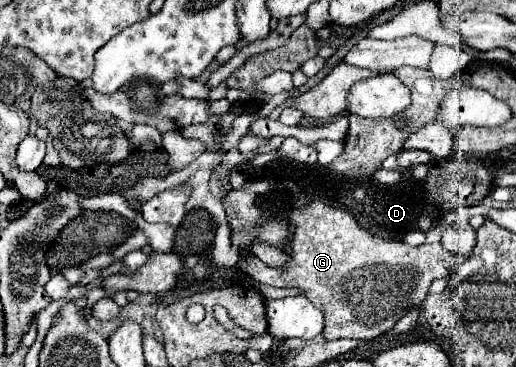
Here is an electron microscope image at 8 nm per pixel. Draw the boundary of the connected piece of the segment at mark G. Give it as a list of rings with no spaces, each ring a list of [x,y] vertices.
[[[310,202],[310,204],[306,204],[304,208],[296,208],[296,206],[294,206],[294,208],[290,210],[286,222],[288,222],[288,226],[290,226],[290,242],[288,242],[288,250],[286,250],[288,256],[290,256],[290,260],[286,262],[284,268],[270,268],[268,264],[264,264],[264,262],[262,262],[260,258],[256,258],[256,256],[242,256],[242,258],[238,260],[238,268],[240,268],[244,274],[248,274],[248,276],[252,276],[254,280],[264,282],[264,284],[268,284],[268,286],[274,286],[274,288],[298,288],[298,290],[302,290],[302,294],[324,314],[324,332],[322,332],[324,340],[340,340],[340,338],[350,338],[350,340],[374,340],[374,338],[378,338],[380,334],[388,332],[412,306],[420,306],[420,304],[422,304],[422,300],[424,300],[426,294],[428,294],[428,286],[430,286],[432,280],[436,280],[436,278],[446,278],[446,270],[448,270],[448,272],[454,272],[454,270],[458,268],[458,264],[460,264],[460,262],[458,262],[458,256],[456,256],[456,260],[450,260],[450,262],[448,262],[448,250],[444,250],[442,244],[410,246],[410,244],[406,244],[406,242],[386,240],[386,238],[382,238],[382,236],[378,236],[378,234],[372,234],[370,230],[362,228],[348,212],[344,212],[344,210],[340,210],[340,208],[332,208],[332,206],[324,204],[324,202]]]

